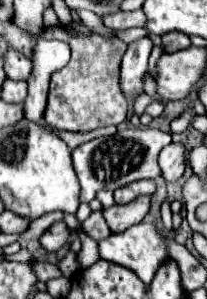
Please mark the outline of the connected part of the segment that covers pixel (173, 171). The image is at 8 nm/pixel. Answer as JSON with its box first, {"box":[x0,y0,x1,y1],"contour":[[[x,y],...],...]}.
{"box":[158,143,186,181],"contour":[[[170,143],[168,147],[164,147],[160,151],[158,165],[160,165],[164,181],[178,181],[184,175],[184,169],[186,169],[186,151],[184,151],[184,147],[176,145],[176,143]]]}

